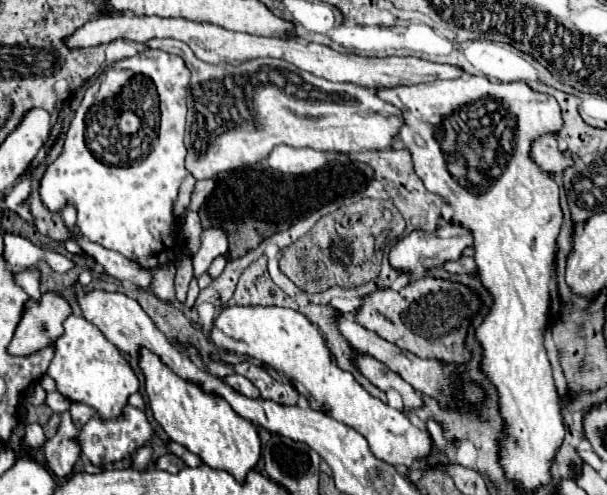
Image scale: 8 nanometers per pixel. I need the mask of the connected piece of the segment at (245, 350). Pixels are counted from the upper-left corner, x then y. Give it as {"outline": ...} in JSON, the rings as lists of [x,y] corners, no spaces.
{"outline":[[[234,306],[234,308],[224,308],[222,314],[218,316],[218,320],[214,322],[212,328],[212,342],[222,348],[222,350],[230,350],[234,354],[246,354],[254,360],[260,360],[262,364],[282,370],[290,376],[292,382],[302,384],[308,390],[310,400],[318,402],[318,406],[324,408],[324,412],[340,422],[344,422],[346,426],[354,428],[356,432],[360,432],[366,440],[368,446],[372,450],[372,454],[380,460],[388,460],[388,464],[396,466],[396,464],[404,464],[404,466],[412,466],[414,460],[422,460],[430,454],[432,450],[432,438],[428,434],[428,430],[414,426],[402,410],[390,408],[388,404],[376,400],[374,396],[370,396],[360,384],[356,384],[354,376],[350,372],[344,372],[340,368],[336,368],[336,364],[332,364],[332,356],[328,356],[328,348],[324,348],[324,338],[318,332],[318,328],[300,312],[296,310],[288,310],[288,308],[278,308],[278,306]]]}

